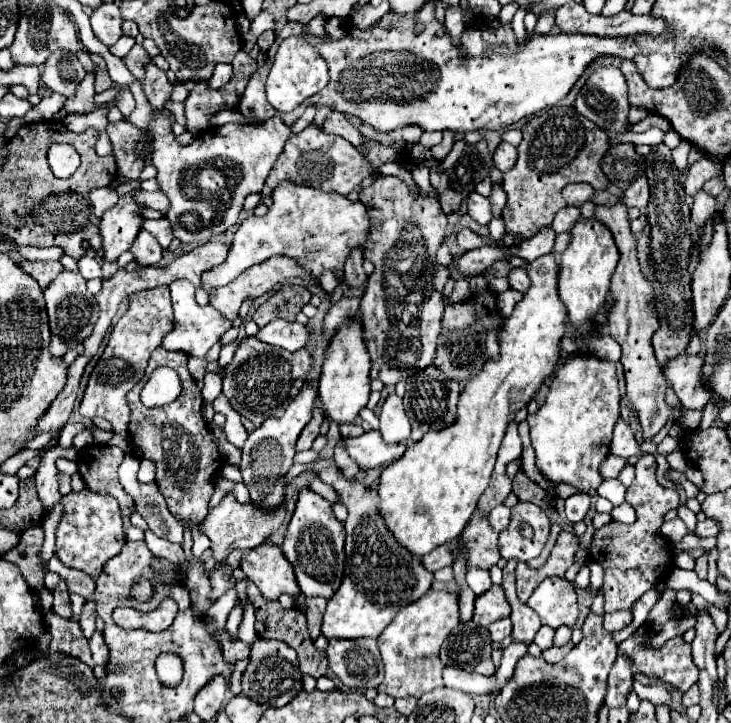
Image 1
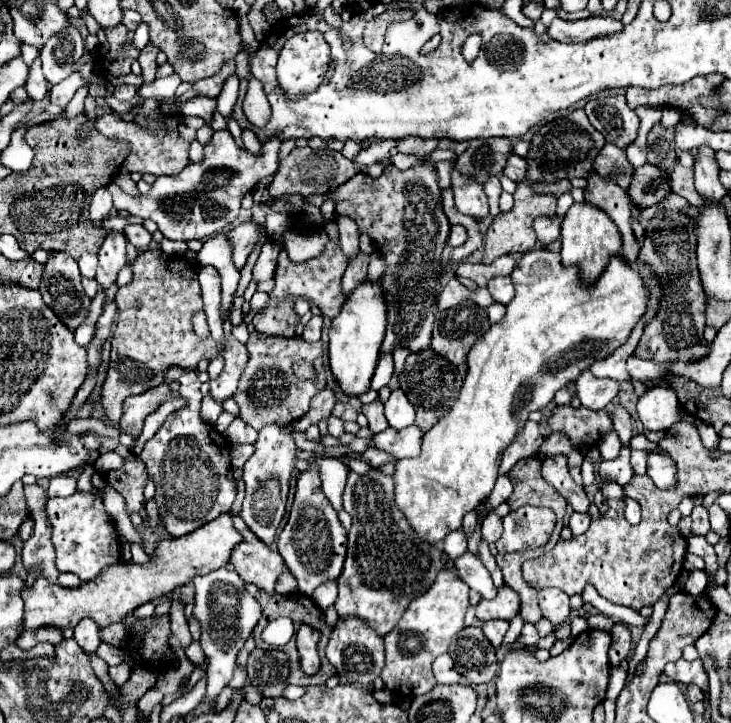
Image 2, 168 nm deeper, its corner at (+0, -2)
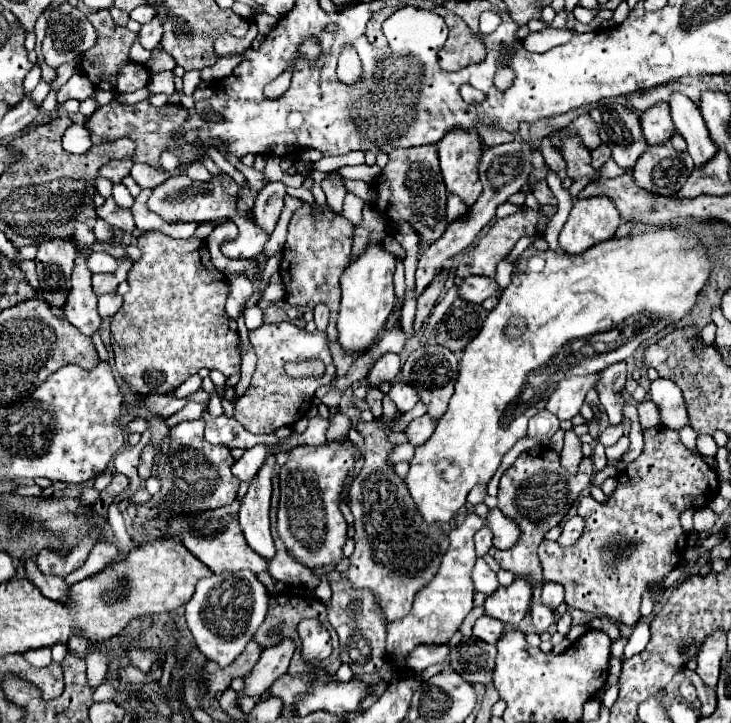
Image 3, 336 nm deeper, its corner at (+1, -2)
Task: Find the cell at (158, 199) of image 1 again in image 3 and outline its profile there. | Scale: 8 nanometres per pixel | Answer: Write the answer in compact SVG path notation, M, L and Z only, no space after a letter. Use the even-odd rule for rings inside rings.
M113 160L113 162L109 162L107 166L103 166L103 168L99 170L99 174L101 174L103 178L111 180L113 184L117 184L117 182L121 182L125 176L129 176L131 166L133 166L131 160Z

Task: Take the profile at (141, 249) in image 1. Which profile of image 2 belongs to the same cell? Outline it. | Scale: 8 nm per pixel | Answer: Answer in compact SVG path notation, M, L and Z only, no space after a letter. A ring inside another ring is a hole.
M128 224L124 228L124 236L140 250L146 250L150 246L150 240L152 240L152 234L142 224Z

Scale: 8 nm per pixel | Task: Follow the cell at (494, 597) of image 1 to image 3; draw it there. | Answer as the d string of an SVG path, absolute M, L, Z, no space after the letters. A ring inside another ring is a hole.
M515 580L511 586L499 586L493 596L483 604L485 614L505 624L519 624L525 618L525 610L531 600L531 584Z

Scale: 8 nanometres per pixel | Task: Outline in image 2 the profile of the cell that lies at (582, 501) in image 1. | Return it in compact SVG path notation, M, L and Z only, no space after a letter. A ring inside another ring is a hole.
M574 512L574 514L570 516L570 520L568 520L568 528L572 530L572 534L574 534L574 536L584 534L584 532L588 530L588 526L590 526L590 516L588 516L588 514Z

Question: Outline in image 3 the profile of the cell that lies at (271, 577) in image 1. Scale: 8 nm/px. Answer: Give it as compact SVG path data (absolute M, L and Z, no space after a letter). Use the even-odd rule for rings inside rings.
M241 482L237 497L233 504L217 508L217 510L205 510L201 514L191 514L191 516L177 516L169 522L169 530L165 536L181 538L181 542L187 546L191 554L195 554L203 564L207 564L215 574L221 572L233 572L233 570L251 570L253 574L265 572L269 568L265 558L259 558L255 550L247 546L247 540L243 538L243 530L237 522L237 510L240 507L240 499L247 493L249 484Z

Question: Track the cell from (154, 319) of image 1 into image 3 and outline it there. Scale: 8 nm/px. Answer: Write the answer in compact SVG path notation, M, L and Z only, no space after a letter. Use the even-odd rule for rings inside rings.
M145 232L139 238L141 258L129 270L131 290L123 296L121 310L111 320L115 368L135 394L167 394L201 368L239 374L239 334L227 326L227 278L213 268L205 242L197 238L175 240L163 232Z

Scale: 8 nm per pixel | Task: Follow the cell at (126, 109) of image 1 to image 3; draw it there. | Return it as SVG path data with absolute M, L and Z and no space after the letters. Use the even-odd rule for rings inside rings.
M125 62L119 76L117 76L117 92L135 92L149 82L149 72L145 66L135 64L135 62Z

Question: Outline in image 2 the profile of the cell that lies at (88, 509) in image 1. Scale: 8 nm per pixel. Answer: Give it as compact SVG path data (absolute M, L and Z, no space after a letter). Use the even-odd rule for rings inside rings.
M74 492L68 498L50 498L46 502L48 520L52 524L52 544L56 550L56 568L60 572L72 572L80 580L96 578L104 566L120 560L120 542L114 532L114 520L106 512L102 500Z

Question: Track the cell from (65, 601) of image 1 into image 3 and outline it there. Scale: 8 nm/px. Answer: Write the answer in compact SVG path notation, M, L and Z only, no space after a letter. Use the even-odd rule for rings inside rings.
M27 650L27 654L23 654L23 658L31 666L47 666L51 662L51 650Z

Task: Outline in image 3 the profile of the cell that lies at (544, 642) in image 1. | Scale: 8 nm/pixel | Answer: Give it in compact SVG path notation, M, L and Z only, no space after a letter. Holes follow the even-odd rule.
M535 602L533 604L533 626L535 626L535 632L537 634L541 634L541 632L545 632L545 630L549 630L551 626L553 626L553 622L555 622L555 612L553 610L549 610L547 606L543 606L541 602Z

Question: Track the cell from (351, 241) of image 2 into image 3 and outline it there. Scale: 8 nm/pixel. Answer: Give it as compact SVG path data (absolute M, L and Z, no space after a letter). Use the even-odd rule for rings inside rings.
M331 174L329 178L325 178L325 180L321 182L321 188L323 188L325 196L327 196L327 206L329 206L329 210L335 212L335 214L341 214L341 210L343 210L343 198L345 198L345 194L347 194L343 182L341 182L335 174Z

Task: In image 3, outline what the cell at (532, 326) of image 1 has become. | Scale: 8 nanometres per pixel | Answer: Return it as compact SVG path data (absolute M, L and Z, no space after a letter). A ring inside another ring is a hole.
M667 228L651 230L641 236L605 240L579 256L557 254L553 250L539 252L529 246L515 262L511 284L505 288L503 298L499 298L499 304L489 312L477 338L473 338L473 342L463 350L459 378L447 412L437 420L433 436L423 446L415 448L415 456L409 462L411 468L405 484L423 520L427 524L439 526L451 524L457 512L465 506L467 494L475 486L487 484L497 472L503 456L513 448L517 440L527 434L527 420L545 404L543 398L537 398L535 402L521 400L529 372L541 370L545 366L545 370L549 370L547 376L551 376L551 384L547 386L549 392L561 378L601 372L615 362L627 360L643 340L653 336L653 328L661 330L667 324L683 318L693 308L695 298L705 286L707 278L709 260L697 236ZM629 318L637 318L639 328L635 326L629 330L631 334L623 334L623 338L619 340L619 354L611 354L609 350L605 354L599 354L595 352L591 338L585 338L611 330Z

